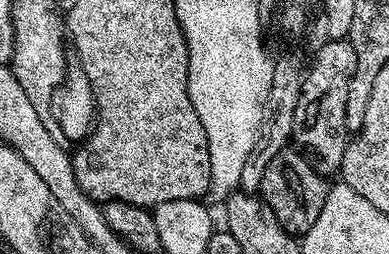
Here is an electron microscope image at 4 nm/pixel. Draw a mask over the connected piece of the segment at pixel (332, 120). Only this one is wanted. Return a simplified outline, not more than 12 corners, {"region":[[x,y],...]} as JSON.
{"region":[[321,47],[298,95],[291,139],[318,176],[341,170],[357,58]]}

